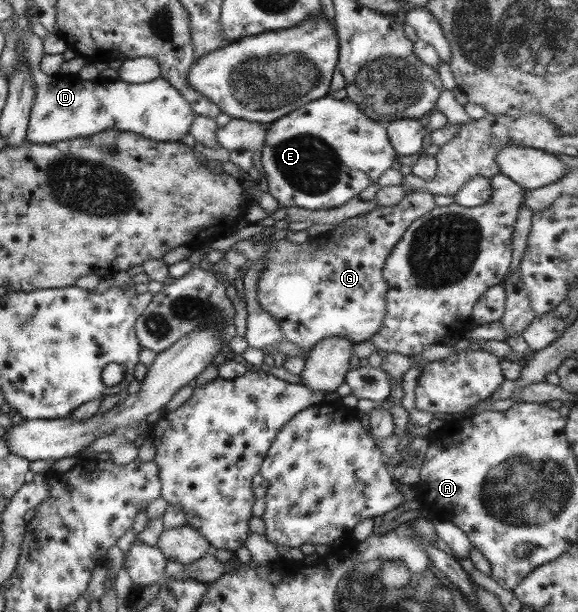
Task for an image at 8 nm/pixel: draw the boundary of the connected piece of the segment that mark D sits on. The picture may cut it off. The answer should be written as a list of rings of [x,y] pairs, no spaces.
[[[39,69],[27,73],[34,88],[25,135],[30,143],[56,143],[88,137],[104,130],[140,134],[155,142],[179,142],[187,133],[195,114],[180,94],[160,76],[146,83],[126,83],[100,75],[94,80],[81,80],[77,74],[49,76]]]

